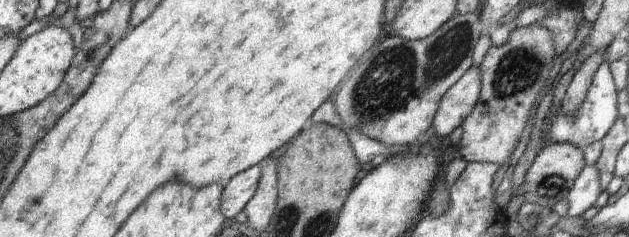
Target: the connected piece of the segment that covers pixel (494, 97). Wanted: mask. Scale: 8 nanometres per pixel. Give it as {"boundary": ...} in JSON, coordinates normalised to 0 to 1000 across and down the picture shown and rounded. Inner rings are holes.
{"boundary":[[[852,93],[830,114],[812,110],[814,131],[808,177],[798,194],[779,194],[762,278],[765,384],[760,435],[754,447],[750,477],[738,502],[730,608],[731,646],[742,684],[776,684],[795,696],[808,675],[817,675],[819,650],[814,637],[820,629],[827,595],[827,574],[839,511],[841,468],[852,426],[855,388],[871,333],[886,241],[881,156],[859,97]]]}

